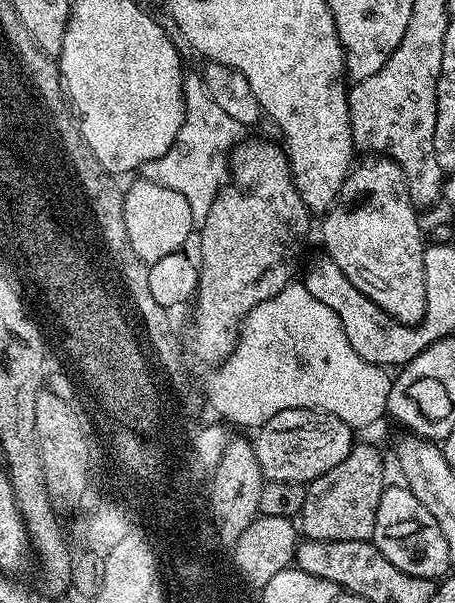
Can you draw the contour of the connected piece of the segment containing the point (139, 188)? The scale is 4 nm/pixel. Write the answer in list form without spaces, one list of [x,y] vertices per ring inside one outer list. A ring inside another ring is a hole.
[[[149,178],[136,181],[131,188],[125,189],[125,194],[124,221],[128,225],[128,238],[134,241],[134,248],[138,248],[143,262],[155,264],[167,254],[181,252],[187,247],[186,239],[195,235],[196,221],[192,218],[192,210],[188,210],[184,194],[176,194],[176,190]]]

